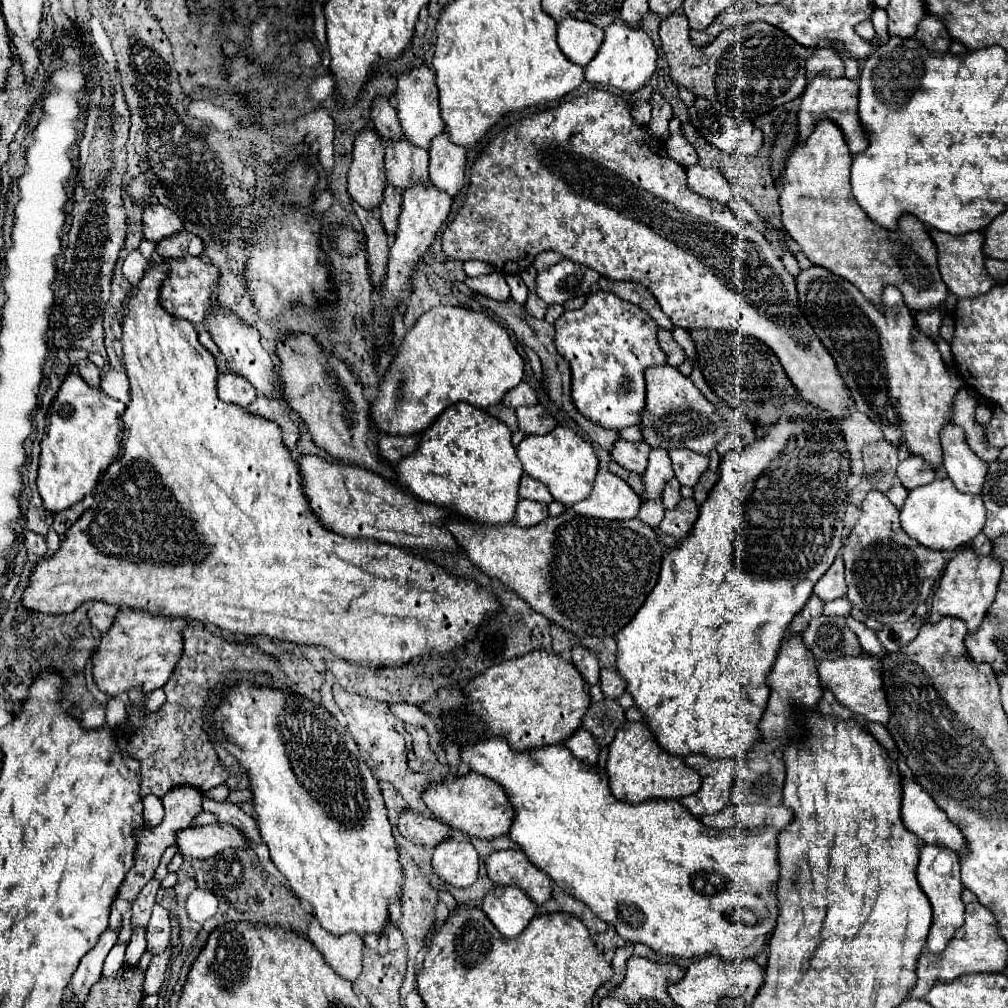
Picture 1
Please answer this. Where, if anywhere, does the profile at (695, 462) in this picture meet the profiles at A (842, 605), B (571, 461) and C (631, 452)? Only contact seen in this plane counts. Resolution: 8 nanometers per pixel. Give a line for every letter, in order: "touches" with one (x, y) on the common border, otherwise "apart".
A: apart
B: apart
C: apart

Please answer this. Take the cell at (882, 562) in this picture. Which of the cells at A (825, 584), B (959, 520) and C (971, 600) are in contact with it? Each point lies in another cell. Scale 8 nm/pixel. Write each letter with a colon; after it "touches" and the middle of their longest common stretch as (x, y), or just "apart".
A: touches (844, 573)
B: touches (913, 537)
C: touches (936, 583)

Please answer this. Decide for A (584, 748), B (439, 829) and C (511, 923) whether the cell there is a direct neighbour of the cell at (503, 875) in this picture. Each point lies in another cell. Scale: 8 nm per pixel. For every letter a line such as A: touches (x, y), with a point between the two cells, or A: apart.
A: apart
B: apart
C: touches (521, 889)

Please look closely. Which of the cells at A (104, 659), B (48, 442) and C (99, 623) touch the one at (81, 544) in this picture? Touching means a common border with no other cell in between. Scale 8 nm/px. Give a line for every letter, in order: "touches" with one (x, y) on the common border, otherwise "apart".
A: touches (154, 614)
B: touches (118, 451)
C: touches (104, 601)

